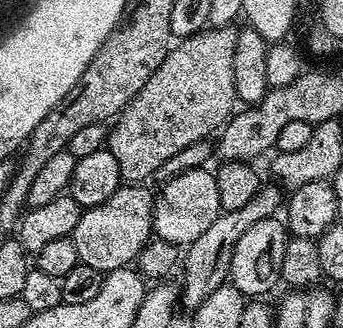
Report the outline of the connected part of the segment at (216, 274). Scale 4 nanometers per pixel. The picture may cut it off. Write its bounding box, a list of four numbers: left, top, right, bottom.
[179,184,283,312]

